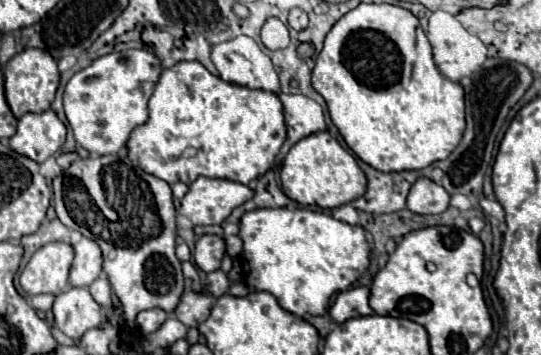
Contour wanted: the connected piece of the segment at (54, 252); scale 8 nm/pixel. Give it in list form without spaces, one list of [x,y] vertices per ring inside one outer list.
[[[66,242],[42,246],[20,274],[20,284],[26,294],[62,294],[70,288],[68,270],[74,258],[74,248]]]

